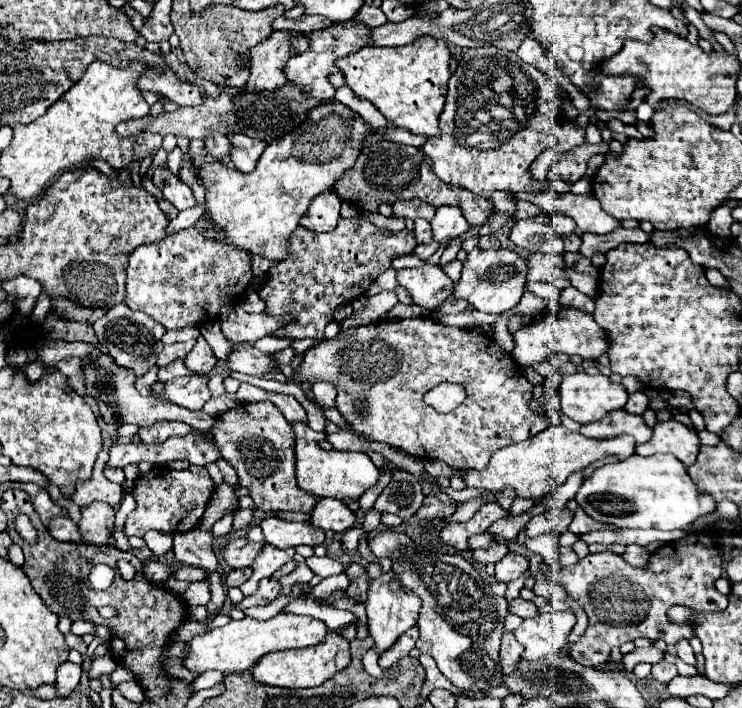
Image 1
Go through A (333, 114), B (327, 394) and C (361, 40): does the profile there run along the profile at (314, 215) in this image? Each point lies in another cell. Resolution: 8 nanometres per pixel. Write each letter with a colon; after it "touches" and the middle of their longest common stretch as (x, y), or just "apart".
A: touches (309, 204)
B: apart
C: apart

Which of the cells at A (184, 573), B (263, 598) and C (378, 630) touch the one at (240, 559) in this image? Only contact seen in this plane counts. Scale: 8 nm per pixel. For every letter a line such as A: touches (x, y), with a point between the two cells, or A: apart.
A: apart
B: apart
C: apart

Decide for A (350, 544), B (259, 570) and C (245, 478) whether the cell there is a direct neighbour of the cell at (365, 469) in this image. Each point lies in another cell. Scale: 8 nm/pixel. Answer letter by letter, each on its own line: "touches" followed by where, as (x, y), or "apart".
A: apart
B: apart
C: touches (295, 467)

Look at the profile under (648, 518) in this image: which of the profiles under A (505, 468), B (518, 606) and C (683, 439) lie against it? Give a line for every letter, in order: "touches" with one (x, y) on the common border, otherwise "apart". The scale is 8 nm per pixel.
A: touches (626, 457)
B: apart
C: touches (663, 452)

